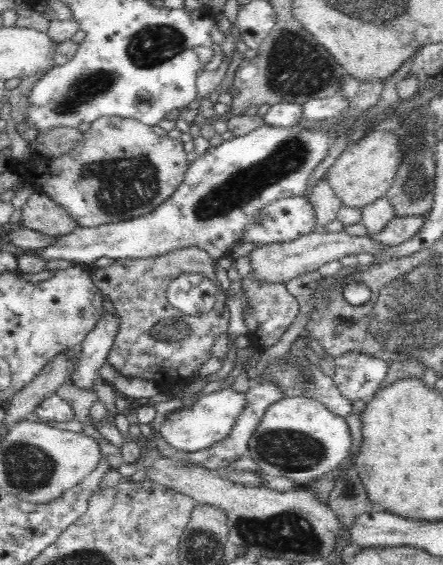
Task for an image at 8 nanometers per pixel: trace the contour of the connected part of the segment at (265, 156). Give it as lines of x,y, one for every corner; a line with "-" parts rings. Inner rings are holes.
262,123
252,133
223,141
218,147
209,148
197,159
190,159
181,185
161,205
152,212
127,220
106,223
96,228
77,228
73,233
57,236
57,241
49,247
37,250
38,256
49,261
69,261
77,265
93,264
100,257
114,260
145,259
161,256
174,249
200,247
213,259
228,255
228,250
235,241
241,240
247,225
255,223
263,207
281,198
309,193
309,176
313,169
324,160
334,135
323,131
307,130
297,125
293,127
271,127

